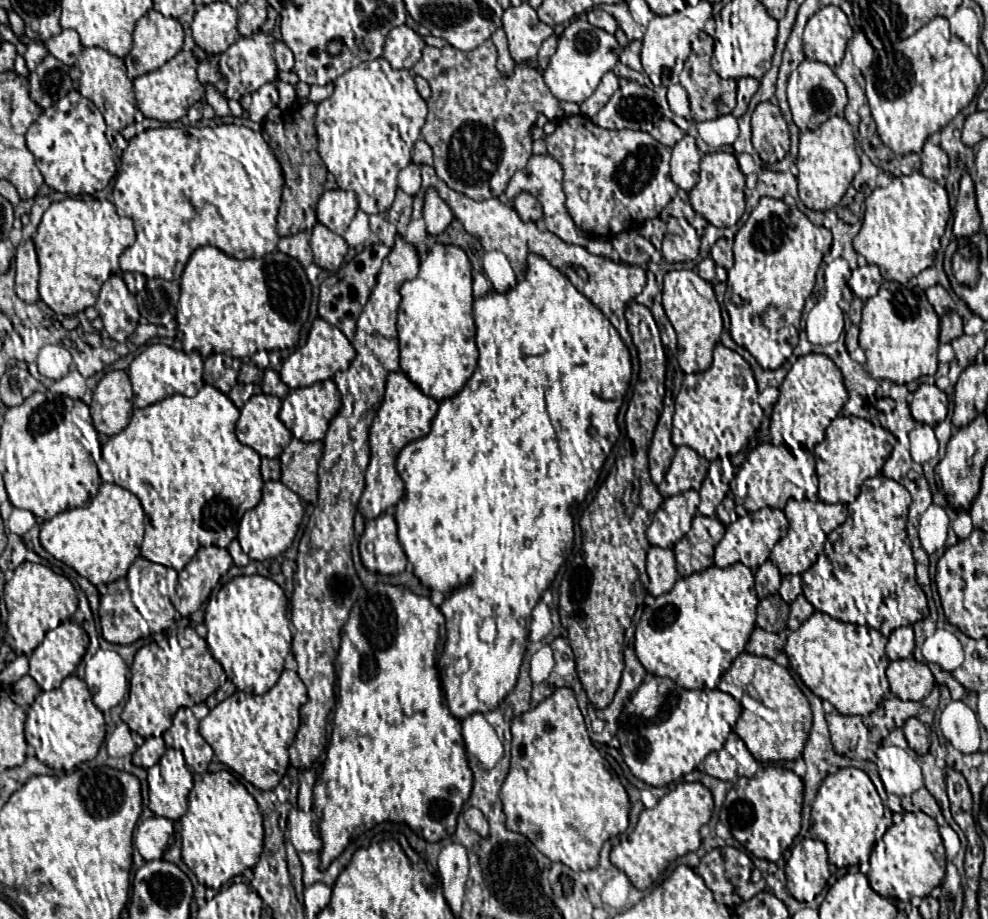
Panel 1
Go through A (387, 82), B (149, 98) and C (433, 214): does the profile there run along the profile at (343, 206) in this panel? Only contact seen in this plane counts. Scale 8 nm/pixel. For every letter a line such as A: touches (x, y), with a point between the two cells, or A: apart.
A: touches (353, 192)
B: apart
C: apart

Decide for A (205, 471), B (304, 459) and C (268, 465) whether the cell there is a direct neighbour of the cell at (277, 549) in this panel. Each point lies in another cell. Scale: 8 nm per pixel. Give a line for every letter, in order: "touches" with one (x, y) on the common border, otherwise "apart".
A: touches (249, 508)
B: touches (293, 491)
C: touches (272, 480)

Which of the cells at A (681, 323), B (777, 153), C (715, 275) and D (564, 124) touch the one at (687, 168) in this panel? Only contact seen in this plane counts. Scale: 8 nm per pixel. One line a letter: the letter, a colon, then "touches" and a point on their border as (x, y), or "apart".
A: apart
B: apart
C: apart
D: touches (669, 171)

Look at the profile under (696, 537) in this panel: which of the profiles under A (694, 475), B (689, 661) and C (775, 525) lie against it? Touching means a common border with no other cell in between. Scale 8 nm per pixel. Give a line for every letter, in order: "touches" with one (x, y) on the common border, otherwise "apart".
A: apart
B: touches (697, 571)
C: touches (717, 544)

